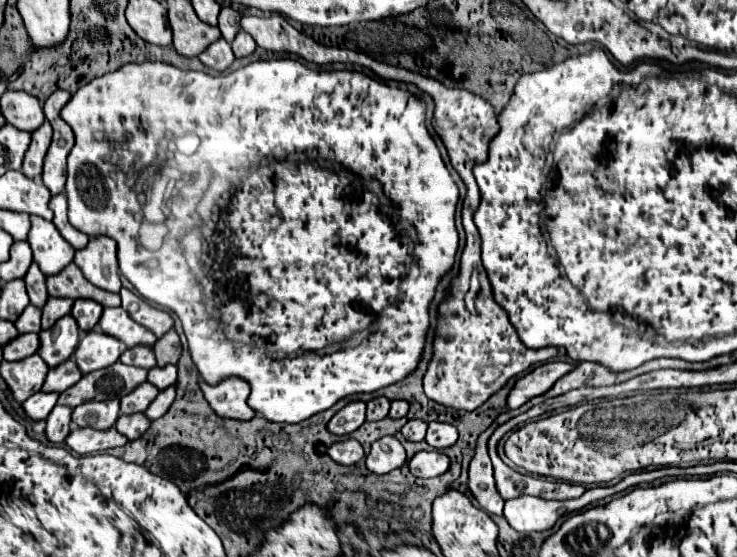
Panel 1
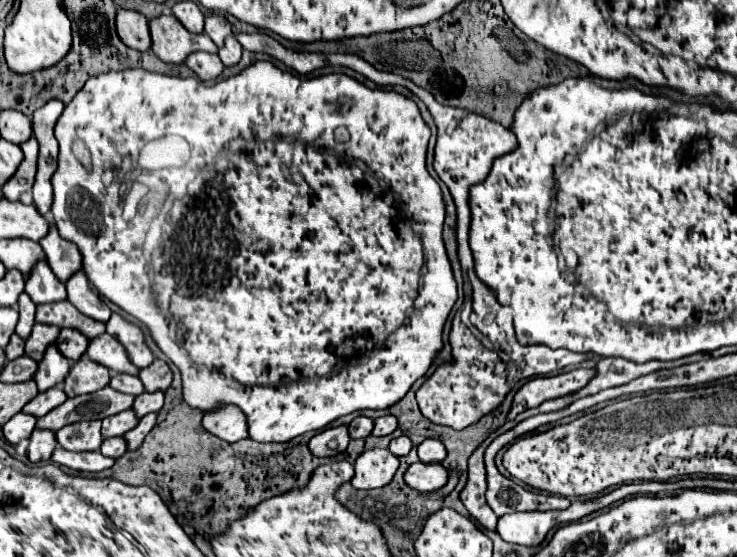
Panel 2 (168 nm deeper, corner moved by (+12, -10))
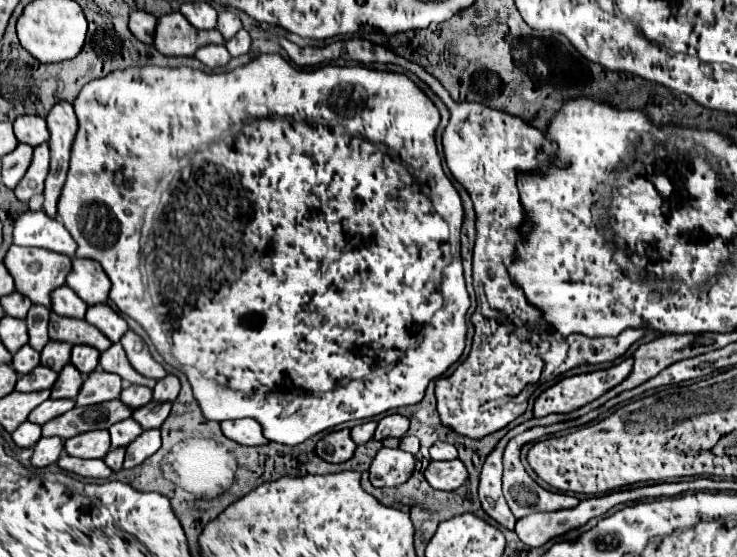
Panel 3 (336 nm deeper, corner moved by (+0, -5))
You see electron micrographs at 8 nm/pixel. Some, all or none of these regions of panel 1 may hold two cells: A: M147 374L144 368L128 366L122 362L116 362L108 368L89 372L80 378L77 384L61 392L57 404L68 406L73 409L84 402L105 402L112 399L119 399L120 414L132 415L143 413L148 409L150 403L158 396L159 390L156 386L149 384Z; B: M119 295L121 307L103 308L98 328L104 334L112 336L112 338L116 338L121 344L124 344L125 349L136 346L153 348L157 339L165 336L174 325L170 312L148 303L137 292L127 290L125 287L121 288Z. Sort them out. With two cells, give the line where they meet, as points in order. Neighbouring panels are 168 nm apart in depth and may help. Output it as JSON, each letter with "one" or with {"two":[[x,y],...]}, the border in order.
{"A":{"two":[[146,381],[143,381],[119,399]]},"B":{"two":[[120,307],[135,321],[151,331],[156,339]]}}

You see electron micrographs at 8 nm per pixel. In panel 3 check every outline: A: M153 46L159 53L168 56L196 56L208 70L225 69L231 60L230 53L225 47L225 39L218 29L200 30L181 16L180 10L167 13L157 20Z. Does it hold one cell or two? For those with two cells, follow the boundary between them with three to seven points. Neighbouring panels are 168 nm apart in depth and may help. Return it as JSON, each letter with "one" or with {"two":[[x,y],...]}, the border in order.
{"A":{"two":[[224,45],[205,44],[195,55]]}}

